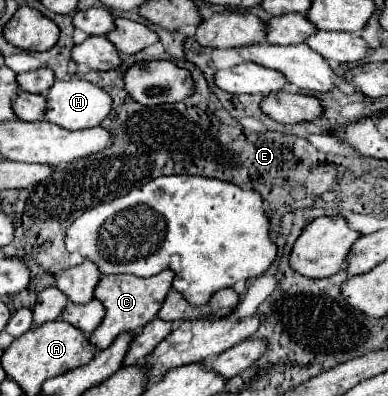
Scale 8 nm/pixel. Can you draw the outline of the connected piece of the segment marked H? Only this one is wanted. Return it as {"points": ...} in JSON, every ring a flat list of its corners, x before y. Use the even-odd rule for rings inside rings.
{"points":[[72,79,72,81,56,81,48,91,48,115,46,121,62,125,64,129,88,129,100,125,112,111,112,97,102,87,86,81,86,79]]}

